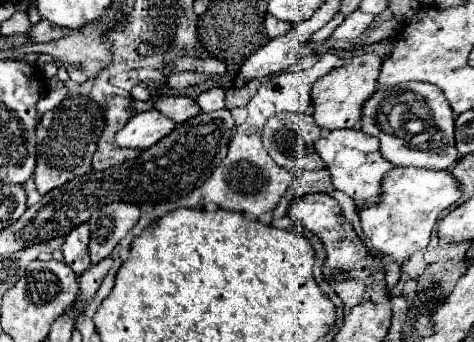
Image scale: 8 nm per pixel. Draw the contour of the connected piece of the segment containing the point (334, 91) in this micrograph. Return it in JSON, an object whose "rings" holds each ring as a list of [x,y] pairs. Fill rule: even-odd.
{"rings":[[[357,54],[351,60],[345,60],[341,68],[325,74],[311,88],[311,100],[315,108],[315,122],[325,130],[339,128],[357,128],[361,120],[361,108],[365,100],[377,90],[377,76],[381,68],[381,58],[377,54]]]}

